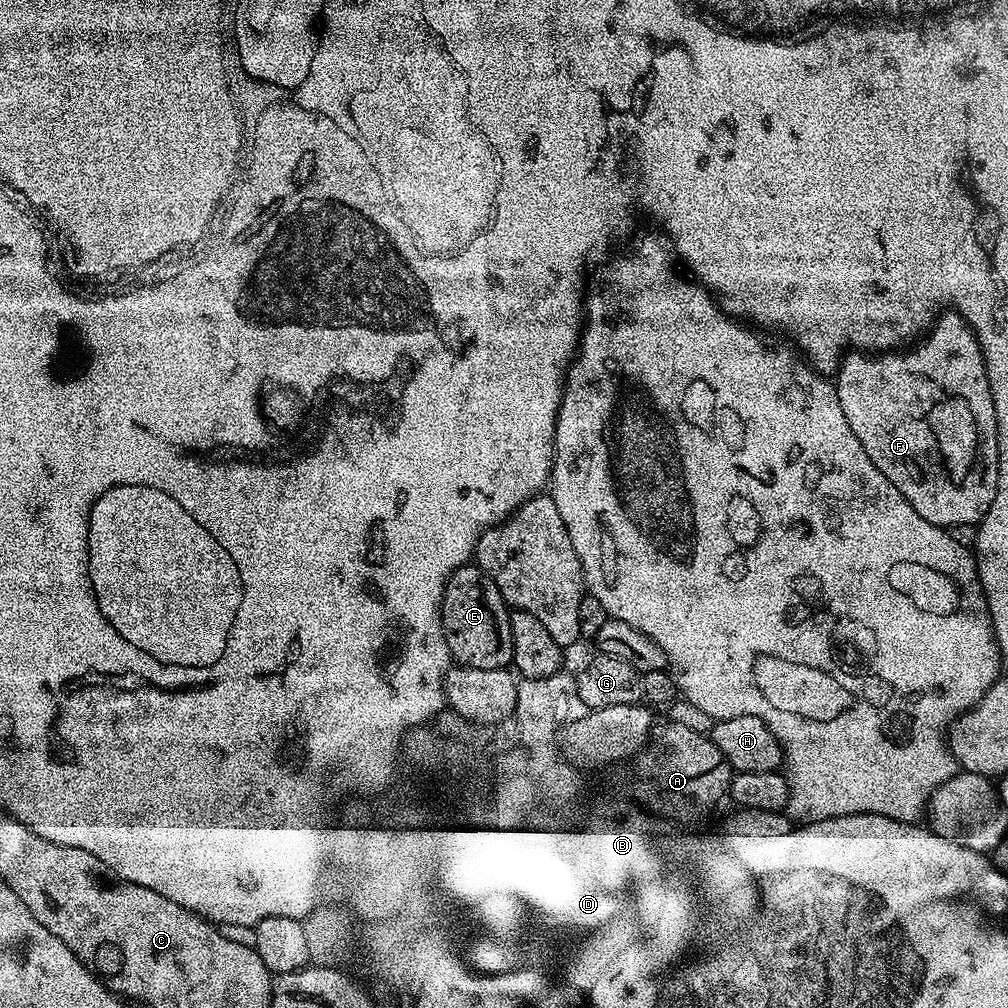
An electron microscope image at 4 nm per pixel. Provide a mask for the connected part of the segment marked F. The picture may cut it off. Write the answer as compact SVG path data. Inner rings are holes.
M948 310L908 351L889 350L879 354L849 351L834 376L836 401L842 402L844 420L850 422L850 430L858 434L858 442L862 442L862 450L866 450L870 462L898 486L906 502L910 502L926 522L946 529L956 523L976 524L986 510L990 510L990 502L994 502L1000 473L996 407L980 339L964 316Z

